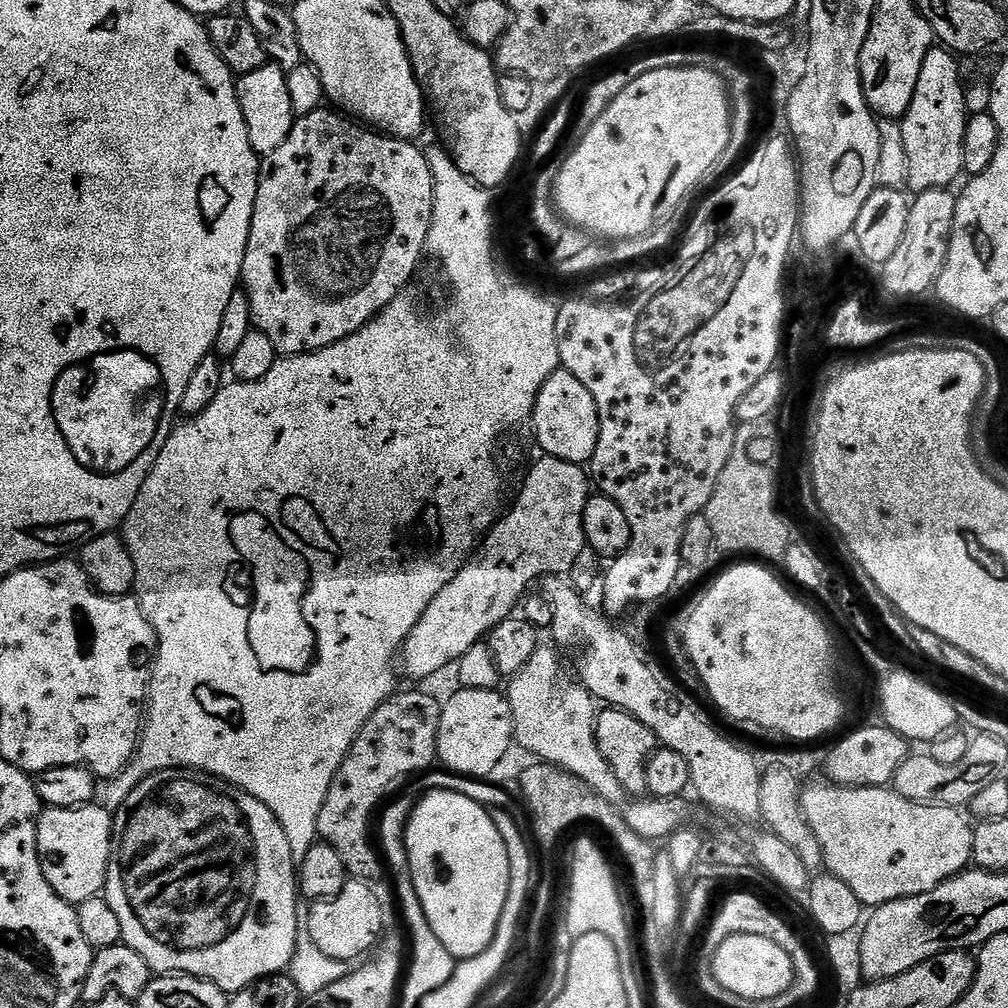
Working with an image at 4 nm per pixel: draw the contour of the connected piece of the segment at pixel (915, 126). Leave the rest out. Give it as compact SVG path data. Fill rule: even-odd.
M940 46L928 51L918 75L913 101L899 121L908 163L907 187L912 188L913 193L948 188L964 172L962 138L966 134L970 113L964 101L966 84L960 81L960 68L956 60L953 53Z

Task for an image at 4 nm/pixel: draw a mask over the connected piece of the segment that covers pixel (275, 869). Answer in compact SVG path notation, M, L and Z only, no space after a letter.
M171 768L155 772L154 775L147 776L141 784L134 786L134 794L130 794L130 798L122 802L122 806L112 818L112 853L102 895L110 902L110 910L114 910L119 924L122 925L122 943L130 950L142 954L148 967L156 974L196 976L200 980L208 980L211 984L218 985L226 994L235 994L249 988L258 980L283 973L294 958L298 866L292 860L290 842L286 842L286 830L282 830L278 818L274 818L274 814L270 814L270 810L266 810L266 806L258 802L258 798L205 772L190 768Z

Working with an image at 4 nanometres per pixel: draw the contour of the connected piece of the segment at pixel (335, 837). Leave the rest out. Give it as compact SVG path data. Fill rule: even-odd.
M397 691L389 696L385 704L378 706L374 714L370 714L366 726L362 726L362 730L354 738L354 746L350 746L342 766L338 766L338 774L334 774L334 782L330 782L330 790L326 790L326 802L322 802L322 810L318 814L318 837L336 851L338 858L342 858L344 868L351 879L376 882L379 878L380 868L382 872L382 860L373 841L372 844L368 841L368 823L371 820L373 823L374 813L389 795L387 792L399 780L404 780L415 772L427 773L433 767L431 764L437 763L436 743L441 707L441 701L439 699L436 701L428 692Z

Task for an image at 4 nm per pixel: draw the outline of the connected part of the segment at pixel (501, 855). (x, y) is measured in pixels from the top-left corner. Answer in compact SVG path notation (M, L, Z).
M448 789L426 792L417 799L404 835L410 874L430 930L438 934L438 942L442 942L457 961L467 962L490 946L498 930L498 918L502 918L510 886L510 857L506 855L506 842L502 842L502 834L498 834L493 813L485 805Z

